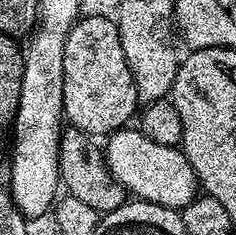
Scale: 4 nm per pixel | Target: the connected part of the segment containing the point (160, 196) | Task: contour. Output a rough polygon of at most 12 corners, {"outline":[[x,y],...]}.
{"outline":[[140,129],[108,135],[109,171],[134,199],[180,211],[199,194],[184,150]]}

